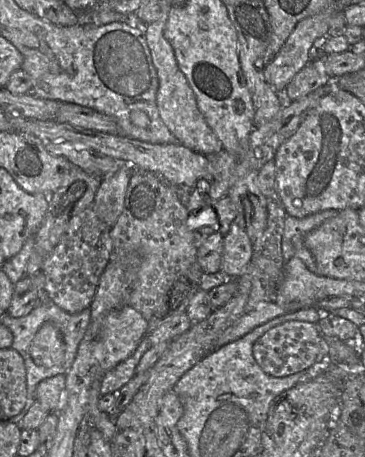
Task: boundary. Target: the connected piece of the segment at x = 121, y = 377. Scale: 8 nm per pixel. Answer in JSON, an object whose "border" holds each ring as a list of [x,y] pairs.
{"border":[[[145,336],[129,358],[107,371],[101,381],[101,395],[119,392],[136,375],[136,367],[141,357],[151,347],[153,346],[148,340],[148,336]]]}

